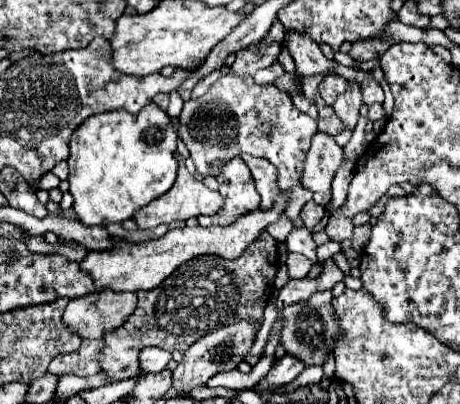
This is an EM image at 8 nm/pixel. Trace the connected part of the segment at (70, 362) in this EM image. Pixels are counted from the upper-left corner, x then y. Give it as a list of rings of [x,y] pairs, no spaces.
[[[84,339],[80,349],[66,355],[56,355],[48,367],[50,373],[72,373],[80,377],[90,377],[102,371],[100,367],[100,355],[102,355],[104,343],[96,339]]]

